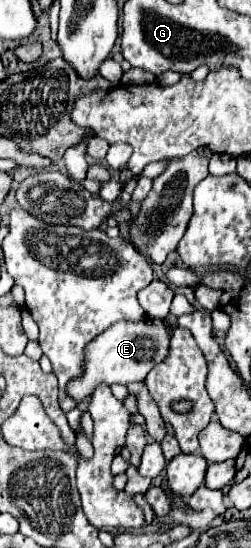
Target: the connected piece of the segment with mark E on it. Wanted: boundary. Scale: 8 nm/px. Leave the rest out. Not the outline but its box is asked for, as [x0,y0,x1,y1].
[68,318,170,400]

